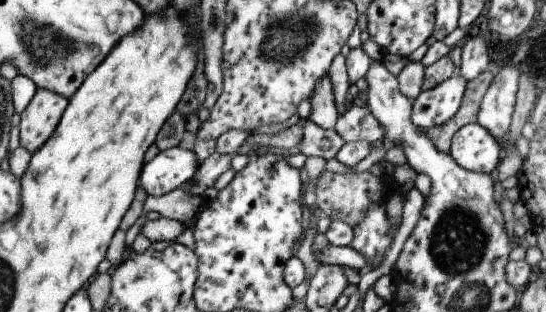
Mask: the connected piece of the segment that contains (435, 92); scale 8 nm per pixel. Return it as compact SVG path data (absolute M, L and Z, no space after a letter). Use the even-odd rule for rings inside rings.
M457 72L435 88L422 90L412 103L412 124L428 129L453 118L462 103L466 82Z

